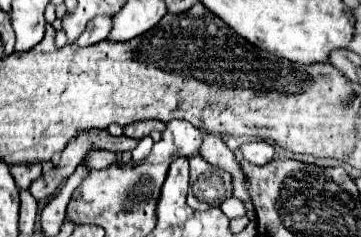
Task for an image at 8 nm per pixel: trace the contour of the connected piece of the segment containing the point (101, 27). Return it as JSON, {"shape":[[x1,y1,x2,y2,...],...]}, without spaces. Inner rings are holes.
{"shape":[[97,16,97,18,93,18,87,24,85,32,77,38,77,44,79,46,91,46,91,44,97,44,97,42,105,40,107,34,111,32,111,22,113,20,109,16]]}

